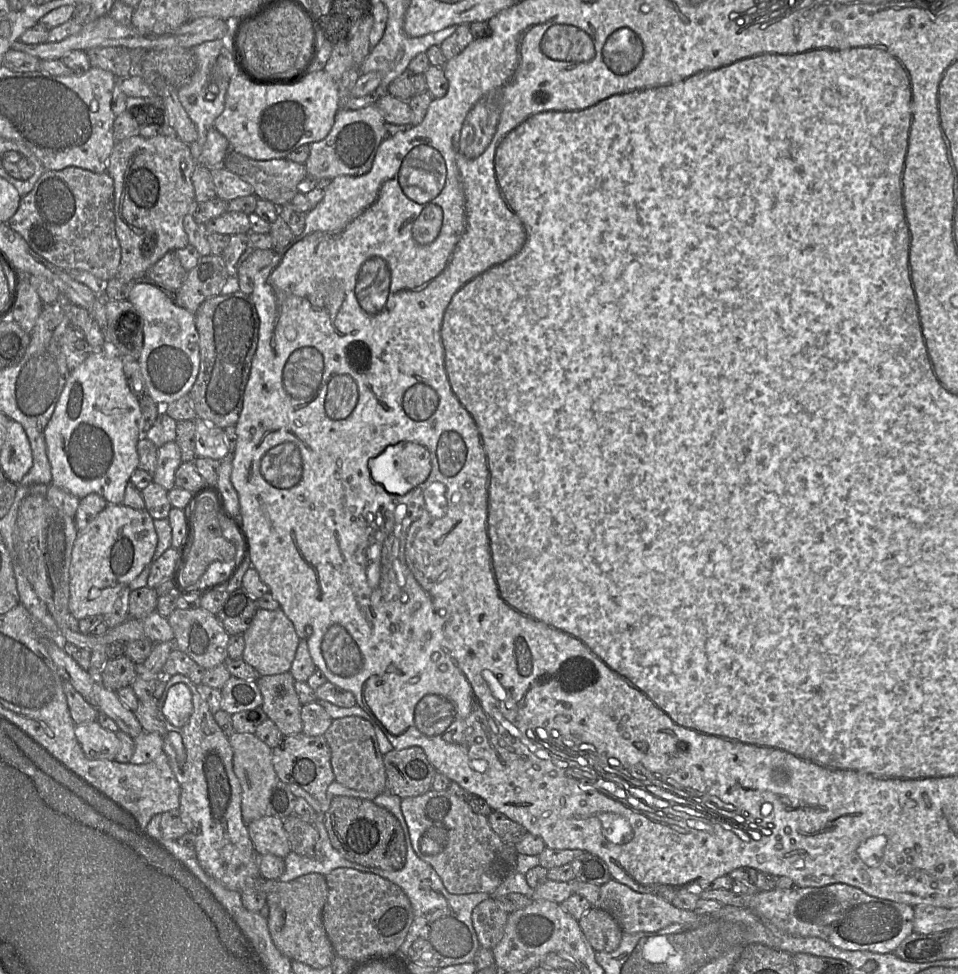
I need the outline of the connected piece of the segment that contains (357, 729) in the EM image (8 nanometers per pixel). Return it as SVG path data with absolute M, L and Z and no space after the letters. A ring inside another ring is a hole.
M358 716L334 719L323 735L331 750L331 765L335 781L360 791L383 793L386 791L386 772L374 726Z

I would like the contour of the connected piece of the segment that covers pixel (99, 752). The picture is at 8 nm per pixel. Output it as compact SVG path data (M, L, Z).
M97 721L77 724L74 731L86 758L114 760L120 749L115 732L103 728Z

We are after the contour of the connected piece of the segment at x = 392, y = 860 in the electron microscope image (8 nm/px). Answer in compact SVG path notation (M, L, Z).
M346 796L332 799L323 815L332 847L350 862L385 871L401 870L406 861L406 843L398 819L373 801Z

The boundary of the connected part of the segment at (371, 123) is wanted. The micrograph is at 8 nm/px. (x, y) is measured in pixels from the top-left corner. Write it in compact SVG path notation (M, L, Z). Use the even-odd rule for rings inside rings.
M374 104L357 110L340 108L328 135L323 140L309 145L310 154L304 164L307 176L317 180L332 180L341 175L359 176L367 173L384 139L384 123L381 112Z

